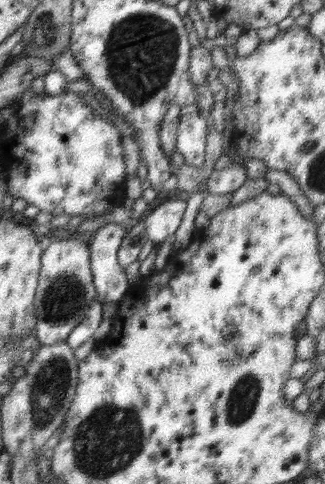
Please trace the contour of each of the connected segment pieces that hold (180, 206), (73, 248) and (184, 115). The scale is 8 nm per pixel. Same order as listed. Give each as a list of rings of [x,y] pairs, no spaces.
[[[169,200],[152,208],[144,220],[146,236],[154,243],[162,243],[172,239],[184,216],[186,201]]]
[[[74,237],[67,240],[51,238],[51,244],[41,254],[39,281],[34,296],[37,320],[35,335],[39,344],[49,345],[66,340],[70,331],[86,316],[88,307],[97,298],[87,242]]]
[[[188,104],[181,108],[175,147],[176,152],[184,157],[186,165],[202,168],[209,132],[206,124],[205,118],[199,115],[198,105]]]

